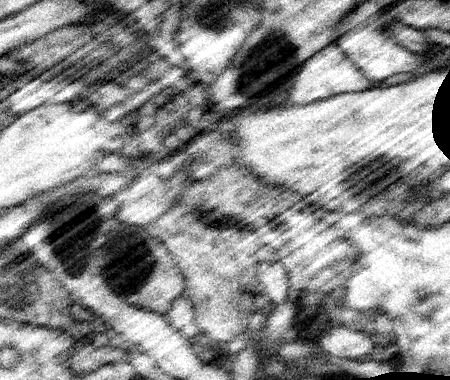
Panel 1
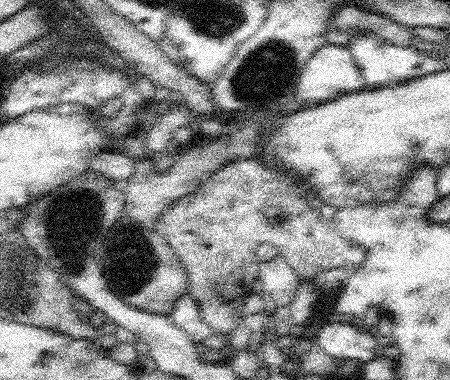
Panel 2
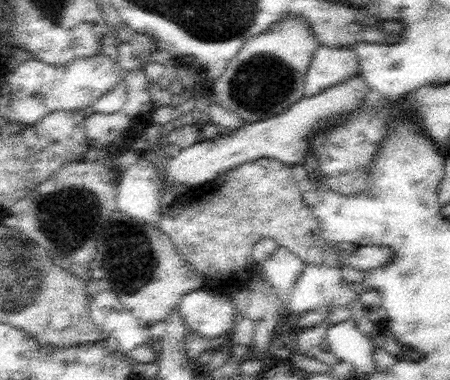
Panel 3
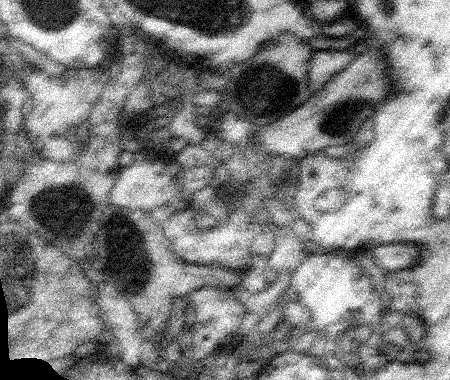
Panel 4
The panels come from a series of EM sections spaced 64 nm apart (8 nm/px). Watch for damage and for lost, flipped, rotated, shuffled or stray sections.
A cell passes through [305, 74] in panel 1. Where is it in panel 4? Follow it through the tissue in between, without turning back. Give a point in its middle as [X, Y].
[326, 64]

